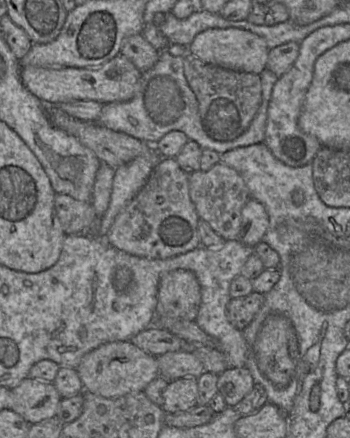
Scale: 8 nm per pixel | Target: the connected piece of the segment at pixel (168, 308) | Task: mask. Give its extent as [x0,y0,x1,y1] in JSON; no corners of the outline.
[157,269,201,321]

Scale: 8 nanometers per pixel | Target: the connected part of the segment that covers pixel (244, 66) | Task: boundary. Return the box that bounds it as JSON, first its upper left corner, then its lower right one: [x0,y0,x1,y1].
[188,28,269,75]

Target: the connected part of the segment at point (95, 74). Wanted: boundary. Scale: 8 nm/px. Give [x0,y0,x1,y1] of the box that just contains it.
[20,54,142,104]

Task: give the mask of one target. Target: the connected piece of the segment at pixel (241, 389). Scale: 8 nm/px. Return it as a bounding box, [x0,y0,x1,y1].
[218,367,254,407]

